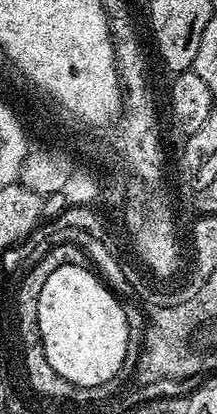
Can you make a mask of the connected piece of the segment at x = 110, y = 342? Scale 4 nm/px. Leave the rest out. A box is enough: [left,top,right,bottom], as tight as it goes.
[38,264,131,387]

